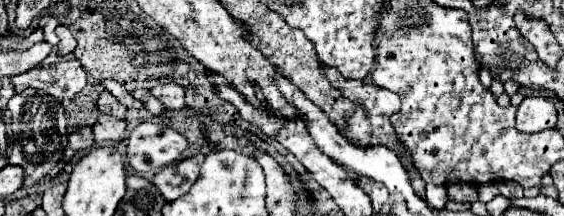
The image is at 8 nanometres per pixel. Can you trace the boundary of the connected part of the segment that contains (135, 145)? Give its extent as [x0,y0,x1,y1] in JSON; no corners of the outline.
[126,122,188,174]

